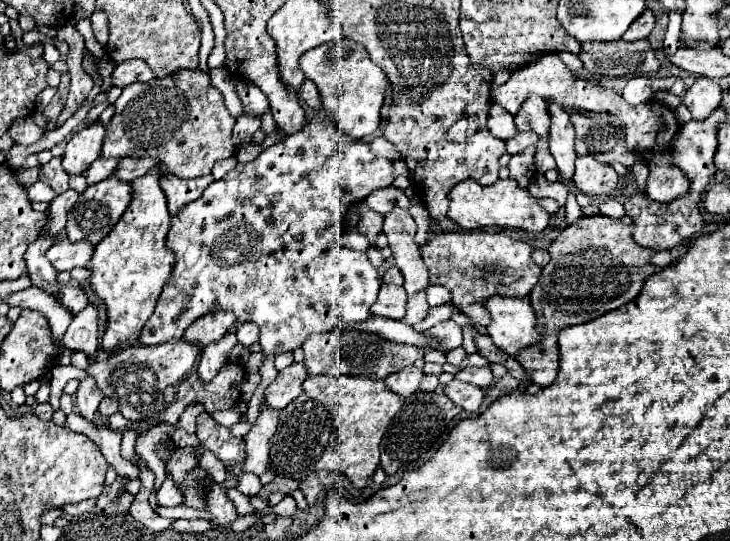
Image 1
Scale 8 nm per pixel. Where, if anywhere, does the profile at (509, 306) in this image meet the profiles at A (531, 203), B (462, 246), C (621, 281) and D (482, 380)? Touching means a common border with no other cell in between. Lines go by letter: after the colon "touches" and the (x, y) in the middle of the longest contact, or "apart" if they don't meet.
A: apart
B: touches (504, 295)
C: touches (535, 328)
D: apart

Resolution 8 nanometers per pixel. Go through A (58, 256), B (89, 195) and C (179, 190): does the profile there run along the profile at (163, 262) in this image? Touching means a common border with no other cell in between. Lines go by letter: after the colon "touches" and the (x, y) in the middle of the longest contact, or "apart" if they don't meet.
A: touches (91, 257)
B: touches (121, 214)
C: touches (164, 194)

